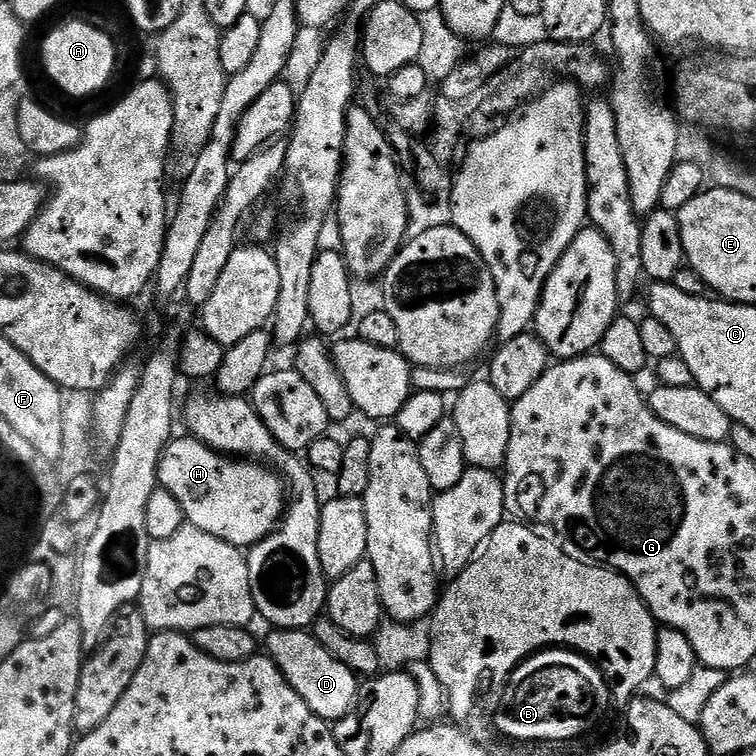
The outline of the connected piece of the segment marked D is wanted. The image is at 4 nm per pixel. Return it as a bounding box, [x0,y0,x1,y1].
[267,630,358,721]

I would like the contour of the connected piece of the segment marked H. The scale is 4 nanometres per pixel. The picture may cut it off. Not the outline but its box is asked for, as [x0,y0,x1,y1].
[158,434,286,550]

